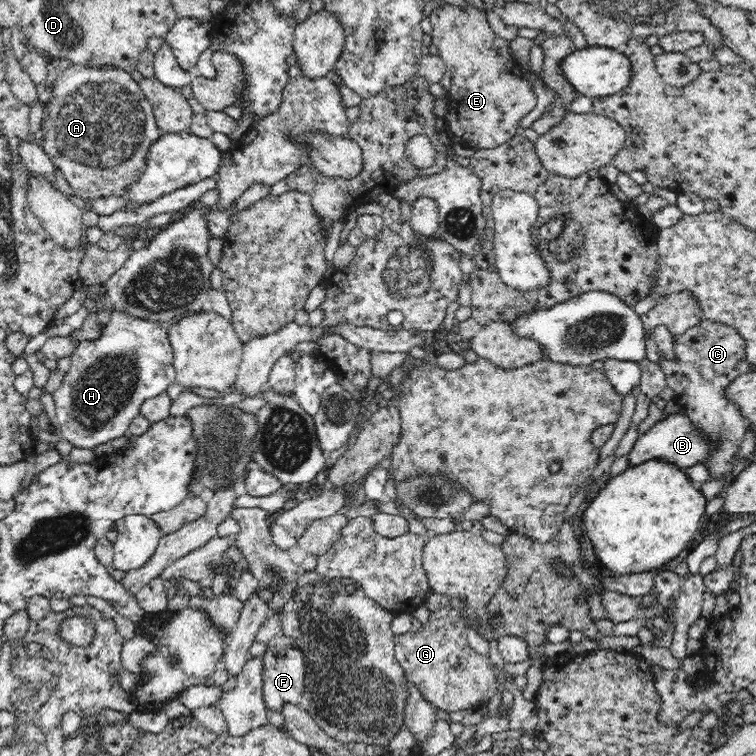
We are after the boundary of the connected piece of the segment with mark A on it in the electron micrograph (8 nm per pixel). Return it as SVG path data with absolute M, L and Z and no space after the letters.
M71 64L59 72L59 77L49 87L53 89L53 97L45 104L44 117L48 118L48 124L52 120L52 126L45 130L41 142L44 152L64 174L73 194L83 200L98 196L122 196L124 186L138 180L144 172L144 160L150 144L163 134L140 85L124 69Z

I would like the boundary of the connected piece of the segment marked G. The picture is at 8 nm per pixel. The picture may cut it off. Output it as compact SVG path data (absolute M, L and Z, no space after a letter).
M452 607L432 612L429 623L412 633L396 635L396 660L402 665L407 682L416 685L426 702L434 705L443 716L472 710L487 704L500 686L489 658L479 655L466 641L466 624L461 613Z

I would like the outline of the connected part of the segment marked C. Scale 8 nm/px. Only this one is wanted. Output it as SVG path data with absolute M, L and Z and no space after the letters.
M703 319L675 340L674 350L678 355L678 360L671 362L663 358L659 362L659 367L667 376L668 386L677 393L674 401L683 404L685 414L692 421L692 424L700 430L700 433L704 433L710 439L710 445L712 445L711 456L704 462L710 481L717 481L726 477L726 481L730 483L739 470L748 463L748 458L739 456L740 444L742 444L749 429L748 422L740 415L740 409L724 397L724 388L734 378L753 369L746 356L744 339L730 325Z

